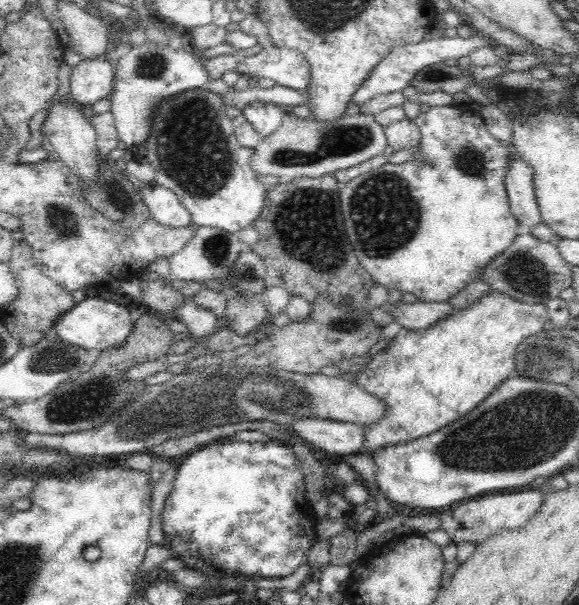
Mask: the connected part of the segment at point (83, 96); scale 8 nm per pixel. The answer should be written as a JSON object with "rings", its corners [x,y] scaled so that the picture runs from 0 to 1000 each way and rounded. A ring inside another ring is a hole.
{"rings":[[[185,94],[143,98],[124,112],[121,160],[149,180],[166,165],[192,155],[199,132],[199,107]]]}

